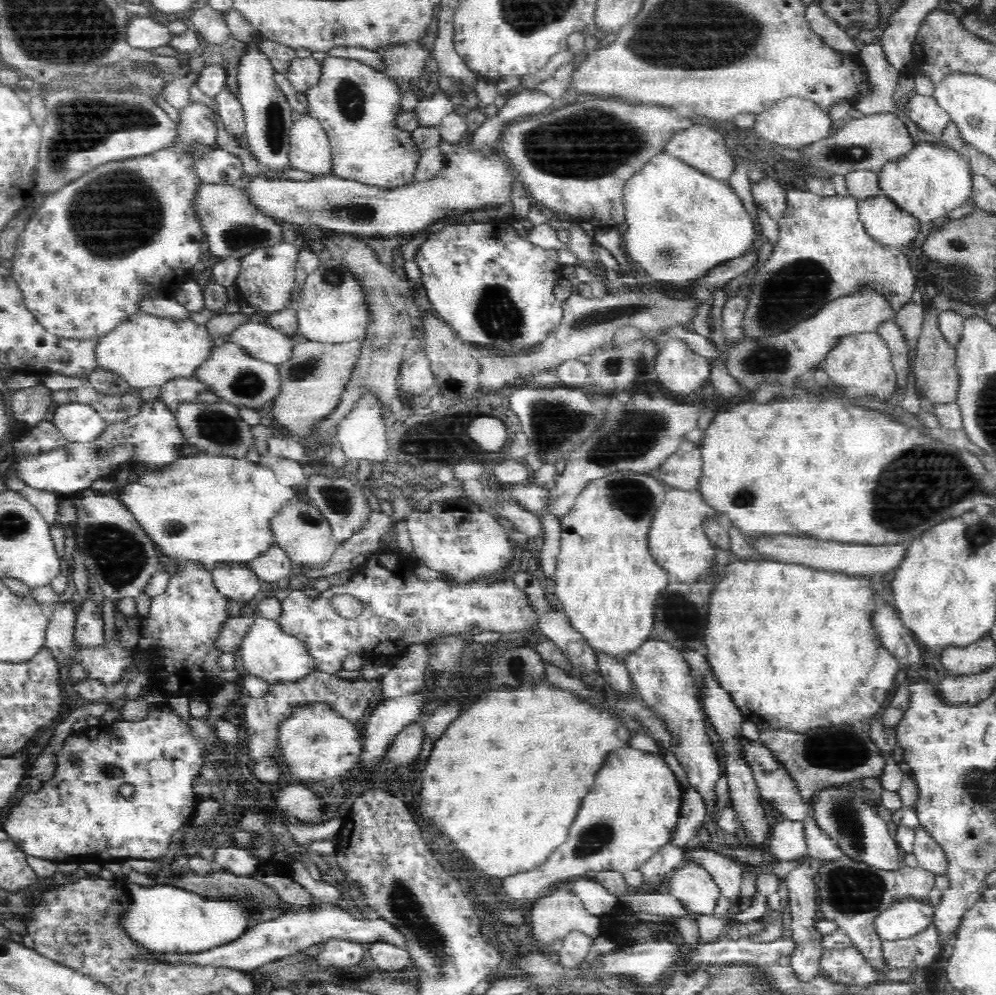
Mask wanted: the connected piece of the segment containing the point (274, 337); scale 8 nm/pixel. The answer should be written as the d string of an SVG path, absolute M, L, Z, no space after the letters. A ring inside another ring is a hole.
M259 322L242 324L231 336L232 341L245 348L250 356L273 366L292 360L292 353L297 345L286 334Z

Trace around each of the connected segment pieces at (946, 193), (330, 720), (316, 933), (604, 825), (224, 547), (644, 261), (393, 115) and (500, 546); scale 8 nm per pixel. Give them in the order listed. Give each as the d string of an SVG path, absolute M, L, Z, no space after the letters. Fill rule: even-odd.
M912 142L912 148L898 160L886 163L879 171L882 194L890 197L900 208L911 212L921 221L920 232L913 240L922 246L930 234L930 225L935 218L946 217L954 208L966 204L972 194L971 160L962 156L955 148L938 142Z
M312 705L311 707L302 707L295 709L293 717L281 726L280 742L286 771L288 771L288 782L301 784L304 786L314 786L317 782L323 782L325 779L338 777L349 772L360 760L361 743L356 727L334 715L328 707L324 705Z
M326 905L321 909L294 909L292 913L285 914L276 918L262 922L251 929L247 929L242 936L234 942L215 946L210 950L199 953L166 953L165 960L168 962L182 962L186 958L191 958L198 964L212 966L224 966L231 972L247 973L254 972L261 966L269 962L279 961L280 959L294 956L306 951L315 944L323 944L329 940L346 940L357 942L361 945L374 941L386 941L390 944L409 948L409 940L405 934L400 932L396 925L388 922L387 919L375 918L370 916L367 920L356 920L351 917L348 911L343 910L339 905Z
M626 747L608 755L607 763L600 769L594 785L582 800L579 812L570 825L566 841L532 870L520 871L500 882L503 887L503 900L535 900L558 880L582 876L588 870L594 872L614 871L637 872L652 856L666 844L671 843L672 831L680 817L683 789L679 786L674 773L660 754L645 753L633 747Z
M205 452L184 457L176 466L172 465L164 472L148 473L132 479L115 493L139 520L167 564L181 556L197 560L210 569L216 568L218 562L248 564L266 552L276 540L271 520L288 502L298 499L296 487L281 485L276 481L275 472L268 466L229 454Z
M666 152L655 158L624 185L624 222L628 227L621 247L627 262L638 264L662 292L668 290L674 294L671 298L682 300L689 298L682 294L692 294L696 280L752 250L758 227L728 179L718 180Z
M329 56L321 65L323 71L320 80L302 93L308 100L306 115L320 121L329 138L329 174L342 180L354 180L360 184L383 189L395 189L414 182L422 150L412 138L411 131L404 130L397 124L402 108L402 92L396 80L357 60Z
M466 496L434 501L427 510L411 513L406 526L417 558L455 588L498 575L511 560L507 524Z

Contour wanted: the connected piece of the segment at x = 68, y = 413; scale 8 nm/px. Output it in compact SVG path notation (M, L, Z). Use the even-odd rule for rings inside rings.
M78 403L59 404L53 417L57 431L67 443L95 440L107 422L90 405Z

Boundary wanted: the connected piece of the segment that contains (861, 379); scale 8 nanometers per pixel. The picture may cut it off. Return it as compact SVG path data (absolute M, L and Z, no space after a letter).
M860 332L842 336L828 350L824 365L826 373L832 378L839 389L847 386L863 388L877 398L890 397L896 387L896 376L891 364L891 352L877 332Z

